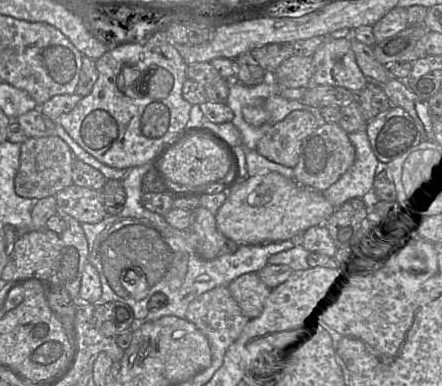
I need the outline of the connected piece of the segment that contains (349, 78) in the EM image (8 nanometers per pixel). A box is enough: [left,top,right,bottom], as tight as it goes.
[312,38,368,93]

